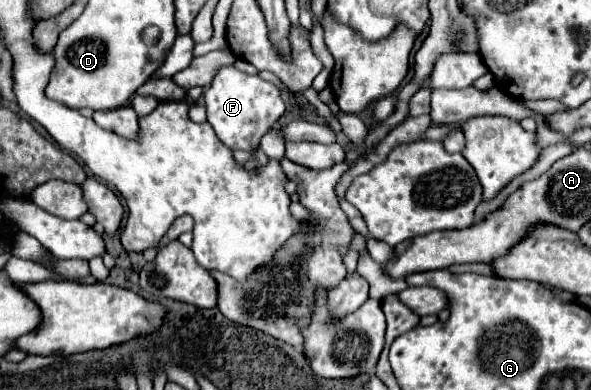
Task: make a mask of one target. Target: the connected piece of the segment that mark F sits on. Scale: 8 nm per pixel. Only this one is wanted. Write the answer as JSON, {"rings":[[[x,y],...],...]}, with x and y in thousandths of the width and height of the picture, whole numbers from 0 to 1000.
{"rings":[[[374,172],[347,233],[347,279],[350,310],[364,331],[374,367],[387,382],[431,387],[442,367],[442,351],[459,336],[462,315],[479,295],[482,264],[475,249],[475,228],[455,208],[438,203],[435,192],[418,192],[401,182],[398,172]]]}

